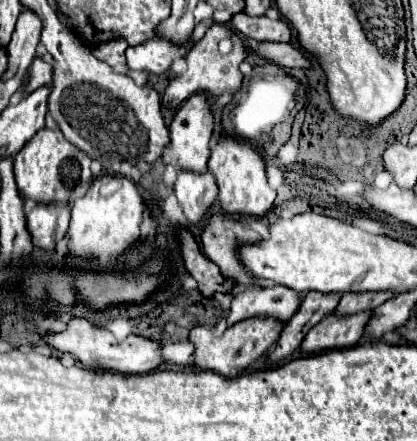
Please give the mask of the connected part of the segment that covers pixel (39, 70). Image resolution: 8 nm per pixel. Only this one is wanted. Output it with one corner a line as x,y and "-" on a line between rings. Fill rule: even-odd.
36,56
32,66
30,66
30,72
28,72
28,86
24,88
24,92
32,92
40,86
46,86
52,82
52,66
49,63
42,60
42,56

